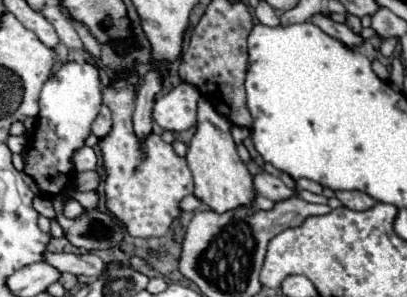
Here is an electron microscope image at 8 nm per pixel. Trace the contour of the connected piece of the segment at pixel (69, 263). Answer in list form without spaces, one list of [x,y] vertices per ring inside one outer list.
[[[45,252],[45,262],[55,266],[61,272],[71,272],[71,274],[85,274],[89,278],[99,278],[105,270],[103,260],[97,254],[51,254]]]

